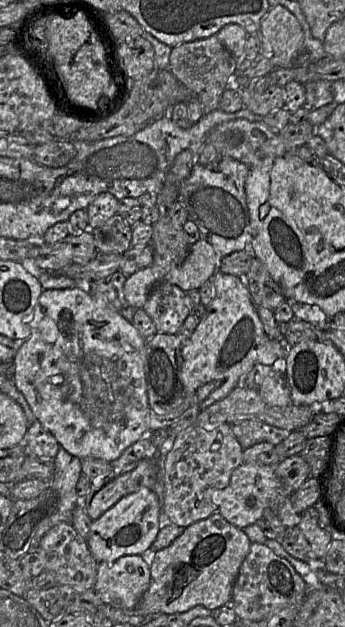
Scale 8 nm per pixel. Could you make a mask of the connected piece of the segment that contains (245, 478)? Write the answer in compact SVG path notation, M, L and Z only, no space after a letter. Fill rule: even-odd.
M242 463L233 471L229 484L214 494L214 503L217 512L239 529L255 524L266 510L273 510L286 528L298 526L301 521L302 514L293 508L291 495L284 492L274 466Z

